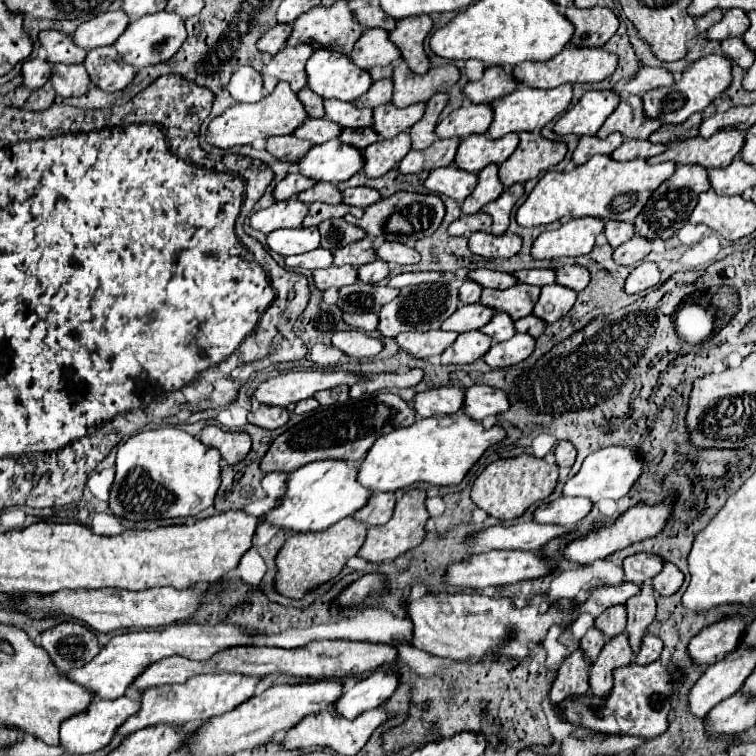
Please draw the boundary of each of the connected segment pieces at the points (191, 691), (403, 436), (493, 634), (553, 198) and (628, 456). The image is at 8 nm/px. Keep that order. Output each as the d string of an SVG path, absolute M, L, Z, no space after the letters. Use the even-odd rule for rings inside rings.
M222 673L222 675L196 675L194 679L190 679L190 683L184 683L184 685L150 687L140 697L140 711L130 715L116 729L116 733L126 737L138 729L144 729L150 725L160 725L160 723L182 725L182 723L190 723L190 721L206 721L210 717L228 713L230 709L238 707L246 699L250 699L254 695L256 683L258 683L258 679L250 679L246 675ZM196 713L208 713L208 715L196 715Z
M462 411L452 415L440 415L430 419L416 419L410 427L394 429L388 435L382 435L376 439L376 443L370 447L370 451L364 455L358 467L358 483L370 491L396 491L406 489L414 485L416 481L426 481L432 485L458 485L462 477L468 473L468 469L478 461L478 457L494 443L504 439L504 429L494 425L492 429L482 429L480 423L470 421Z
M620 583L620 585L604 585L604 587L596 587L590 591L588 601L584 603L576 603L574 599L562 599L562 601L550 601L548 595L534 595L524 607L518 607L514 603L512 597L482 597L476 593L454 593L454 595L444 595L442 599L438 599L438 595L424 595L416 601L406 599L406 609L410 613L410 619L414 623L414 637L412 637L412 645L432 653L436 657L446 657L452 661L468 661L468 659L482 659L486 653L496 653L496 657L504 657L504 659L524 659L530 655L530 645L542 645L548 629L552 625L558 625L562 629L568 629L582 613L590 613L592 617L598 617L604 609L608 609L610 605L616 603L626 603L632 595L636 595L640 591L638 585L634 583ZM548 603L548 611L540 613L540 605Z
M594 155L584 165L574 167L572 171L548 171L528 195L528 199L518 207L516 221L522 227L546 225L558 219L572 217L600 217L600 219L618 219L634 221L636 215L644 209L650 195L656 187L670 179L676 171L676 163L666 161L650 165L646 159L634 161L616 161L610 155Z
M606 447L584 459L580 471L564 483L562 495L564 497L586 497L592 503L598 503L602 499L620 499L630 491L630 487L634 485L634 479L638 479L638 475L640 475L640 471L642 471L642 463L634 449Z

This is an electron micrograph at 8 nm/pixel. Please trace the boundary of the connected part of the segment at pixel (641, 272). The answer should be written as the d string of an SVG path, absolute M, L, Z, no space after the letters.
M642 261L636 269L632 269L632 273L626 279L626 293L638 293L644 289L652 289L656 287L660 281L660 271L658 265L652 261Z

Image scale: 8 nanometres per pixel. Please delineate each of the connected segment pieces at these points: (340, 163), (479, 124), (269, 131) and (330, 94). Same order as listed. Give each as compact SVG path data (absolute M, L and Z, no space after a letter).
M338 139L314 145L300 161L300 173L314 181L342 183L356 175L364 165L364 155Z
M470 103L468 107L460 107L454 109L446 119L442 119L436 127L436 133L440 135L440 139L448 139L448 137L460 137L464 139L466 135L472 133L486 133L490 123L494 119L494 109L490 107L490 103Z
M286 81L278 83L276 89L260 99L258 103L236 103L226 109L220 117L212 119L206 131L206 141L220 149L230 149L236 145L250 145L256 139L268 139L274 135L290 135L308 119L306 109L298 95L290 89Z
M320 47L306 63L308 87L324 99L354 101L372 87L372 75L358 69L348 55Z

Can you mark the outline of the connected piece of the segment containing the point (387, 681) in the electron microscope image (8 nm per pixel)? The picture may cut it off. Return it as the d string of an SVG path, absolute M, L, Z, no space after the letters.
M376 671L368 679L362 679L354 687L346 689L332 707L340 717L356 719L360 713L380 707L394 693L396 685L398 685L396 673Z

